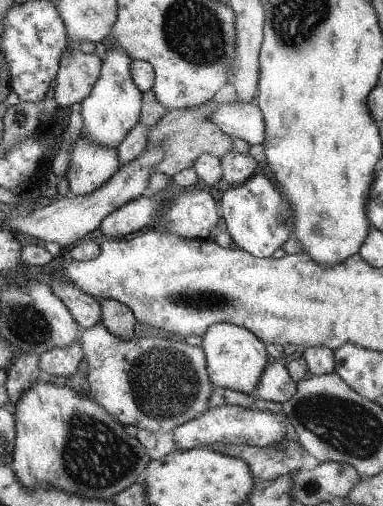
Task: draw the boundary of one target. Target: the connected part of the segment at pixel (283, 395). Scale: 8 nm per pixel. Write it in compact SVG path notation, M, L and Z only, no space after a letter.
M274 361L261 371L255 391L261 399L283 403L295 395L297 382L289 375L286 366Z

